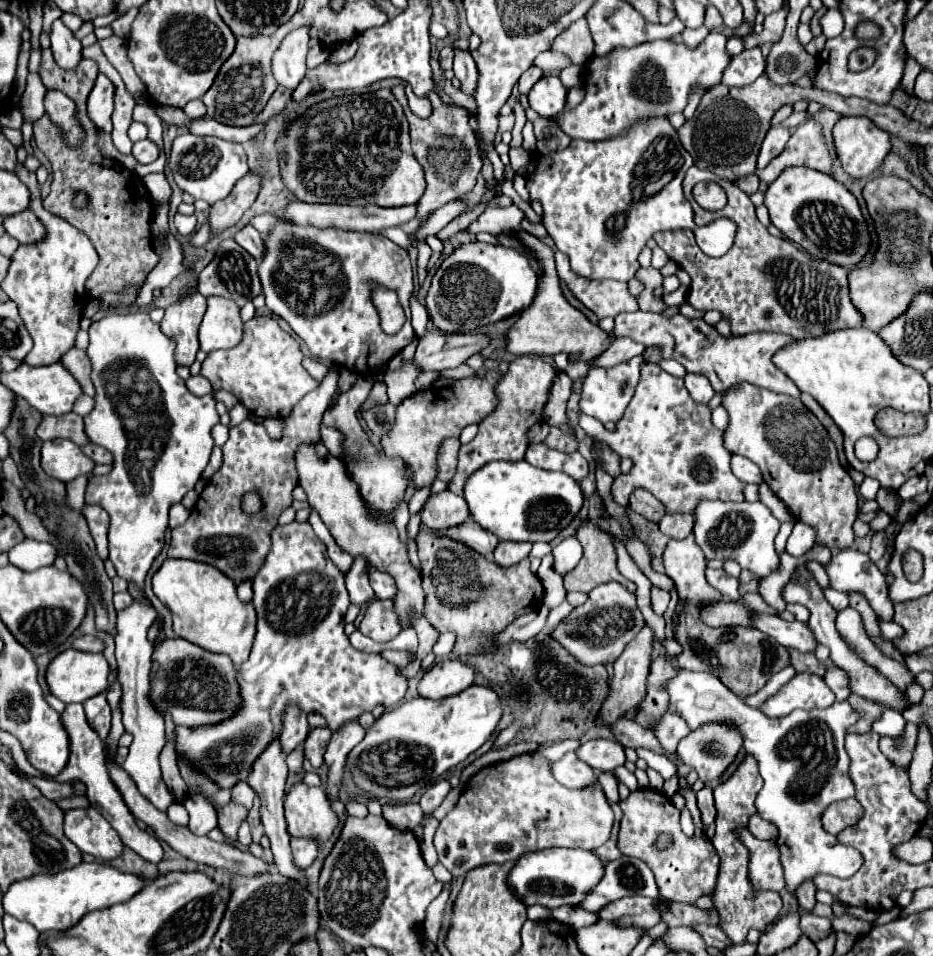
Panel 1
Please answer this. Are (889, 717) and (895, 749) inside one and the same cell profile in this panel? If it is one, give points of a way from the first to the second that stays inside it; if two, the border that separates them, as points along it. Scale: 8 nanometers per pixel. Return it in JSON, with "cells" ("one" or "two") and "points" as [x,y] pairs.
{"cells":"two","points":[[881,738],[898,738],[899,734],[901,734],[901,732],[904,730],[904,727],[906,726],[907,722]]}

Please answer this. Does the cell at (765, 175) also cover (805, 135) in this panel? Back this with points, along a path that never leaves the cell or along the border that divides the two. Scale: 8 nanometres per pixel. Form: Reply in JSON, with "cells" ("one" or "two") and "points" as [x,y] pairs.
{"cells":"one","points":[[770,172],[798,155]]}

